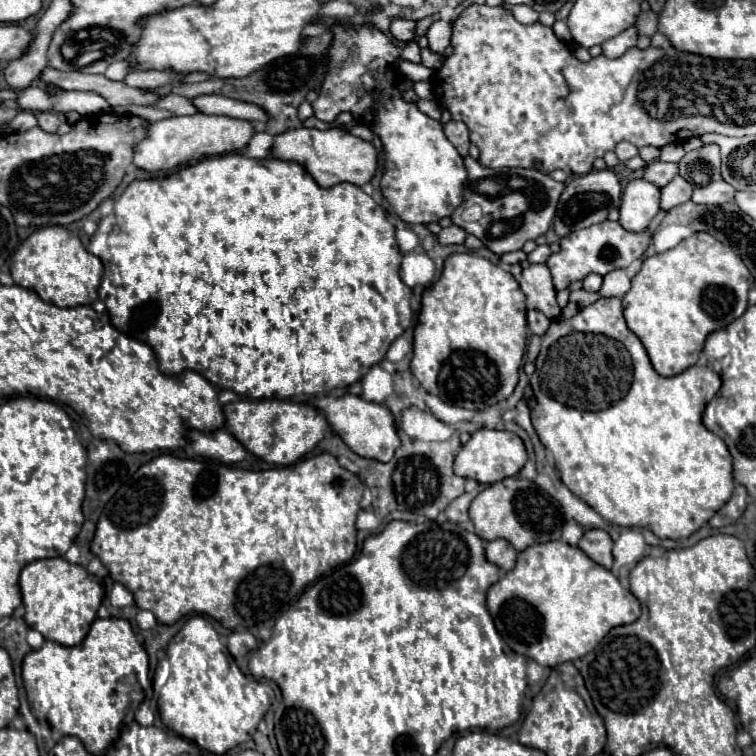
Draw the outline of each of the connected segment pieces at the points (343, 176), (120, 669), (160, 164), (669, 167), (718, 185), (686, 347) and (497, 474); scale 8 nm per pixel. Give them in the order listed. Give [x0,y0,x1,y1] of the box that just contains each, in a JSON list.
[[272,129,378,187],[22,617,148,755],[134,113,254,173],[642,161,678,187],[692,181,736,205],[622,233,754,377],[454,429,528,483]]

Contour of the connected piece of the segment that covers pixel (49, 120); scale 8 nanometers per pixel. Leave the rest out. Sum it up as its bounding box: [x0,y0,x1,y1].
[36,111,60,133]

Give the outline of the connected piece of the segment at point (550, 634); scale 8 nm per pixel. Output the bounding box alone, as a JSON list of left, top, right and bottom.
[488,541,640,667]

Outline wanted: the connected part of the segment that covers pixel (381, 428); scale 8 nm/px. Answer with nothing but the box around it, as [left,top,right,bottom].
[312,395,400,461]

